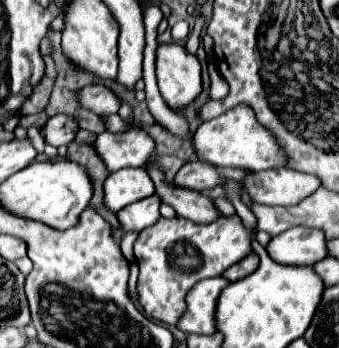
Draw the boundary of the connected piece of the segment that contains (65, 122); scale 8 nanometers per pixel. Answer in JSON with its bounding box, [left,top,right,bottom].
[46,115,78,147]

